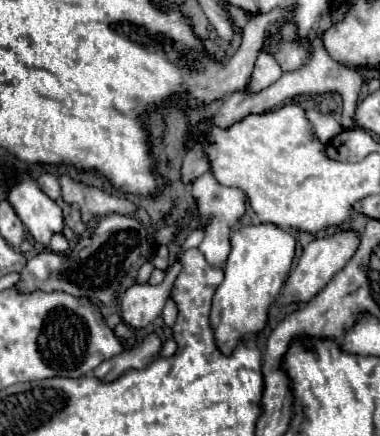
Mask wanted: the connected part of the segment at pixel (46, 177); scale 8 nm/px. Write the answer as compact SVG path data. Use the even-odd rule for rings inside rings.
M49 172L41 174L41 176L37 178L37 184L39 184L39 188L41 188L49 198L53 198L53 200L57 200L57 198L61 196L59 182L57 182L57 178L55 178L53 174L49 174Z

